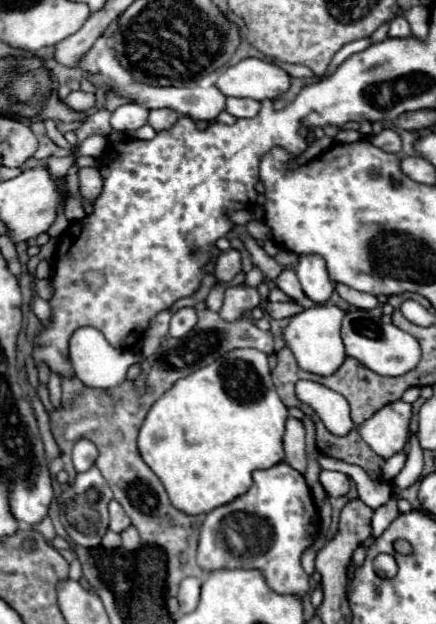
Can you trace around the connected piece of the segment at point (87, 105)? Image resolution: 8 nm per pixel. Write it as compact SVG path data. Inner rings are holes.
M71 92L65 100L63 100L71 110L91 110L97 102L95 94L87 94L87 92Z

